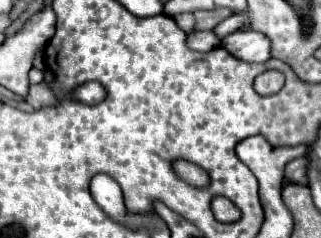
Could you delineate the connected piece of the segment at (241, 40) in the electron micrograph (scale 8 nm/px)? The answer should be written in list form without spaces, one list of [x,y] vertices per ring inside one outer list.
[[[237,30],[223,38],[223,48],[233,52],[243,62],[263,64],[271,58],[271,42],[265,34],[255,30]]]

